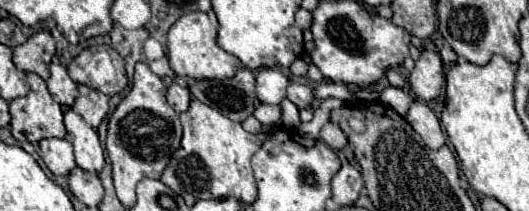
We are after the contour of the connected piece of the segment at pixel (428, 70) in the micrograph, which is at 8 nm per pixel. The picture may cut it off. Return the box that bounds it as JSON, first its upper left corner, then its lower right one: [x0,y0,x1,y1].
[410,51,444,101]

